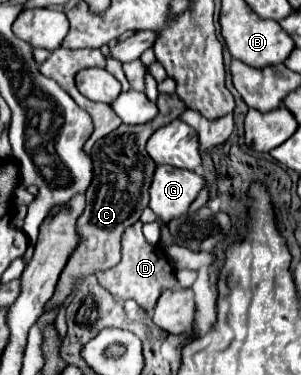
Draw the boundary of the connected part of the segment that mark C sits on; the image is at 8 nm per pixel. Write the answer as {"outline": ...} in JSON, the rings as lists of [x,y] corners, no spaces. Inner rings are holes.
{"outline":[[[160,94],[156,104],[160,112],[154,120],[140,126],[122,124],[94,144],[92,148],[94,176],[86,190],[86,208],[78,218],[80,242],[74,248],[74,254],[70,254],[66,262],[56,292],[52,300],[46,304],[46,310],[50,310],[56,304],[62,304],[64,298],[72,292],[76,282],[82,282],[88,274],[96,274],[100,270],[112,268],[120,260],[120,236],[128,226],[132,226],[140,218],[142,210],[148,206],[148,188],[156,170],[154,160],[148,156],[144,148],[146,140],[160,126],[170,124],[172,120],[180,118],[182,112],[186,112],[186,104],[178,98],[178,94]]]}

